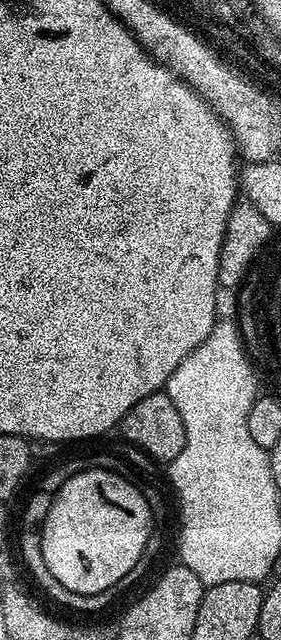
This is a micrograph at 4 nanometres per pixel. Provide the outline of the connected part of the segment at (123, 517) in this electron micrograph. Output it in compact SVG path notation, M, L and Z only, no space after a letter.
M109 469L80 470L62 483L39 530L47 571L79 595L116 590L144 553L155 520L144 492Z

